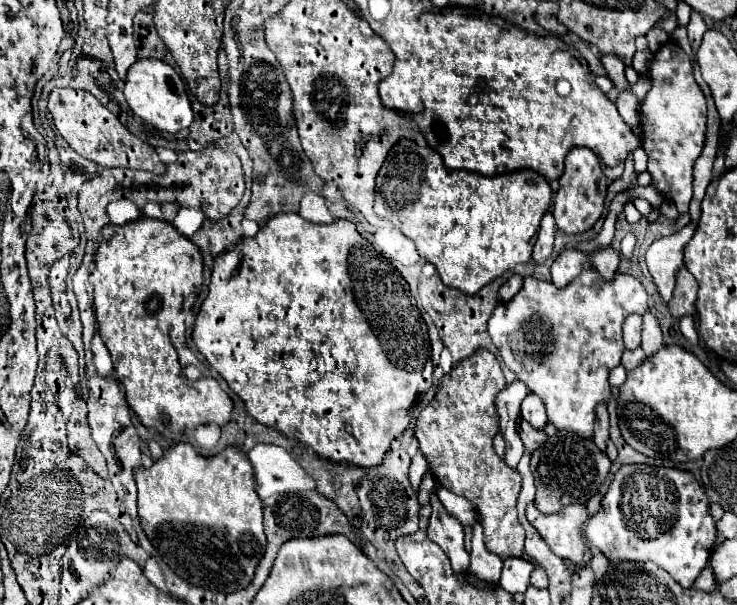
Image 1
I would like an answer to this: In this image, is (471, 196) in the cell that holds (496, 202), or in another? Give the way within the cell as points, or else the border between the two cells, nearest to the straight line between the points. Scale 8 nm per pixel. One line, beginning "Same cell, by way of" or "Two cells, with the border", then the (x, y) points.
Same cell, by way of (484, 206)

